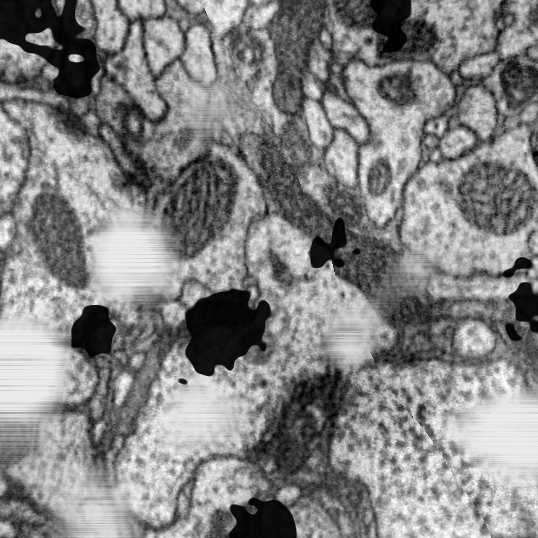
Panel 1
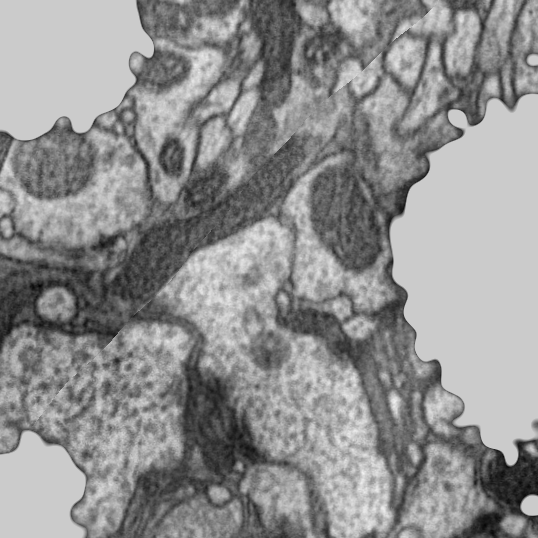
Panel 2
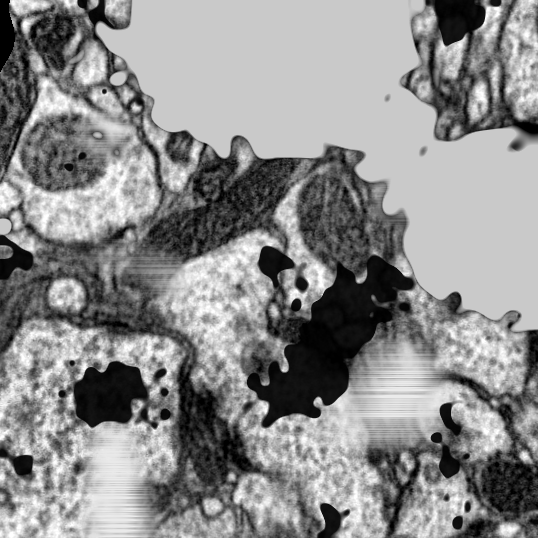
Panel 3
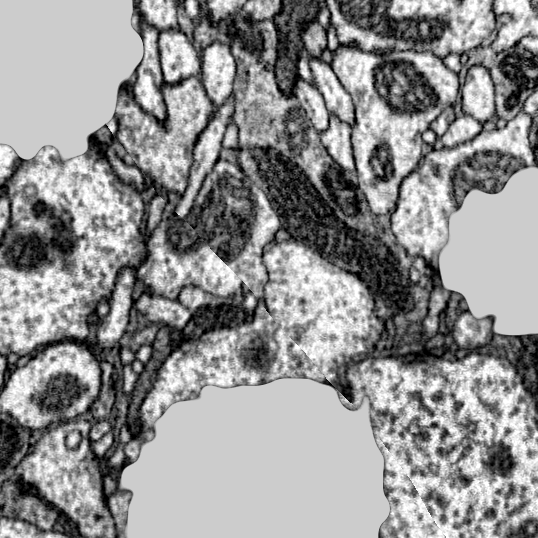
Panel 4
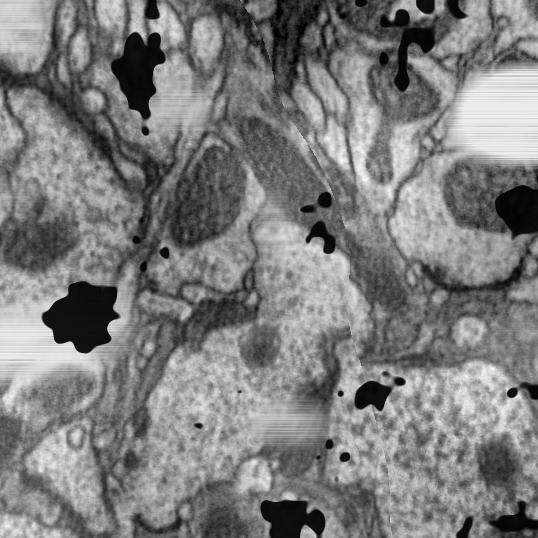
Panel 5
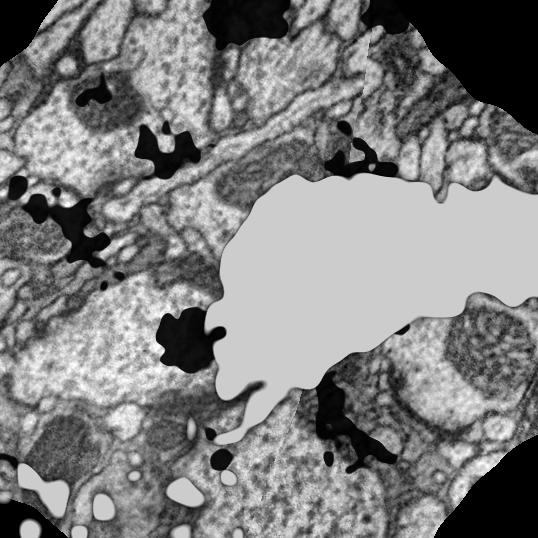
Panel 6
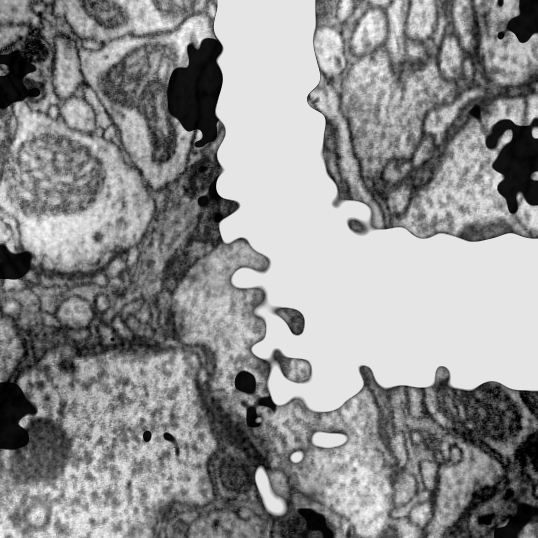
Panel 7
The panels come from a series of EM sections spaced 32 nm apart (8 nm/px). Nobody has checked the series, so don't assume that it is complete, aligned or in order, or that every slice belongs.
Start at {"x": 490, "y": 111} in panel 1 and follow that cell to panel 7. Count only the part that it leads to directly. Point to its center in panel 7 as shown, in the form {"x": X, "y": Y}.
{"x": 68, "y": 74}

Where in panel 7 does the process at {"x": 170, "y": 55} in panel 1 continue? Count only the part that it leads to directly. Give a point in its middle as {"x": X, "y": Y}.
{"x": 370, "y": 33}

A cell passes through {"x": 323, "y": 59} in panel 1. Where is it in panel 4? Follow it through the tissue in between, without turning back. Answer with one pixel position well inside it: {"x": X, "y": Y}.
{"x": 313, "y": 39}

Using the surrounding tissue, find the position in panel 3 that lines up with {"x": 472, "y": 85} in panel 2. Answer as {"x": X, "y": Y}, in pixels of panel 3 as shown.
{"x": 460, "y": 93}

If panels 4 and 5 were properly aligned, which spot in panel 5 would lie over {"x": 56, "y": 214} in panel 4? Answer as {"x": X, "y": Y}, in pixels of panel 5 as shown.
{"x": 58, "y": 210}

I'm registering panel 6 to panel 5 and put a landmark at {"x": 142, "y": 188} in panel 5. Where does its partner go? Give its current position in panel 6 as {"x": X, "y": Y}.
{"x": 221, "y": 127}

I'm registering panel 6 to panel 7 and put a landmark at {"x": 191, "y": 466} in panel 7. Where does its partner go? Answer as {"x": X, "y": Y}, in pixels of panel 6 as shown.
{"x": 205, "y": 457}

